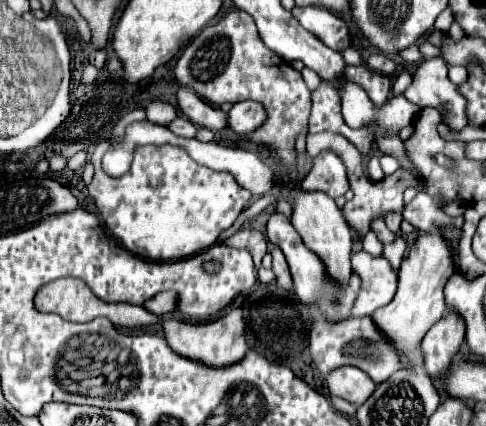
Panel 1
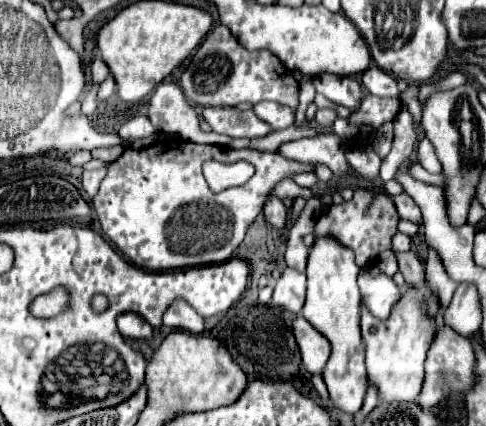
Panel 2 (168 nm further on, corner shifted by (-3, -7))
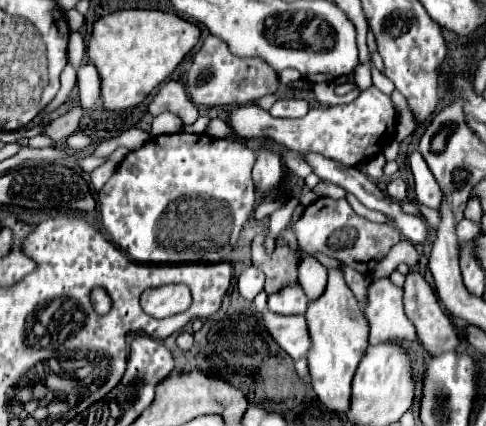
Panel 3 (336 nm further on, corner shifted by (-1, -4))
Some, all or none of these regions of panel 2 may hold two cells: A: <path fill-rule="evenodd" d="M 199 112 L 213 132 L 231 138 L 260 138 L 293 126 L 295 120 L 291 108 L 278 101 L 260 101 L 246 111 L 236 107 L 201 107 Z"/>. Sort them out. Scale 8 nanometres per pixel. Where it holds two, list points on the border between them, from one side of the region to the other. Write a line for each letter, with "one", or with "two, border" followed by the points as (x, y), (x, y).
A: two, border (250, 111), (262, 121), (272, 130)

